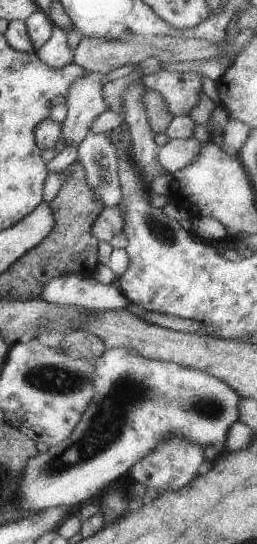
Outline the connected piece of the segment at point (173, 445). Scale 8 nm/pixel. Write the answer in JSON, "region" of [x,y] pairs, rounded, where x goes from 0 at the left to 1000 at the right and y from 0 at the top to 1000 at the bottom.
{"region":[[[665,801],[650,813],[626,813],[564,842],[518,853],[506,864],[510,879],[572,897],[603,897],[619,906],[673,904],[712,897],[735,882],[759,879],[774,857],[798,846],[794,824],[774,816],[728,809],[720,801]]]}

